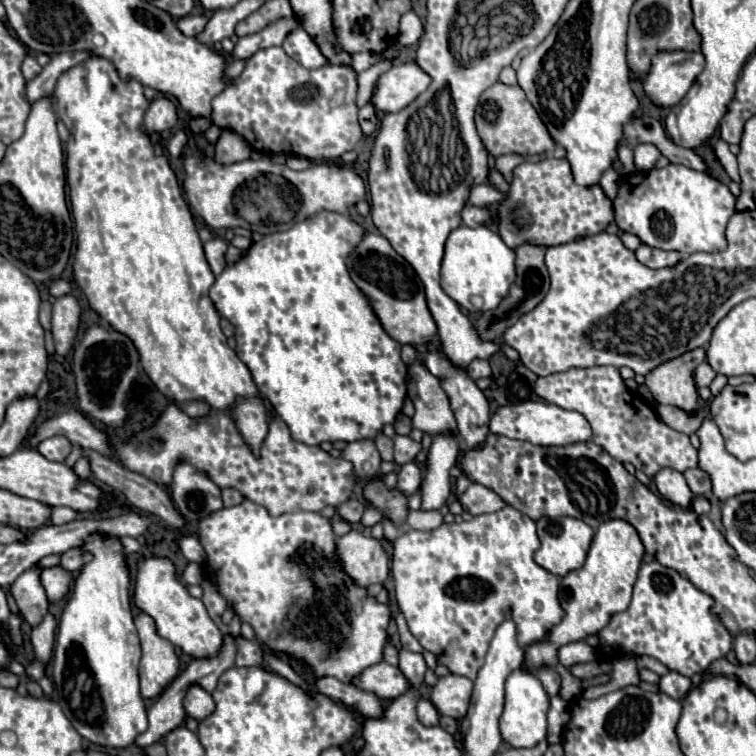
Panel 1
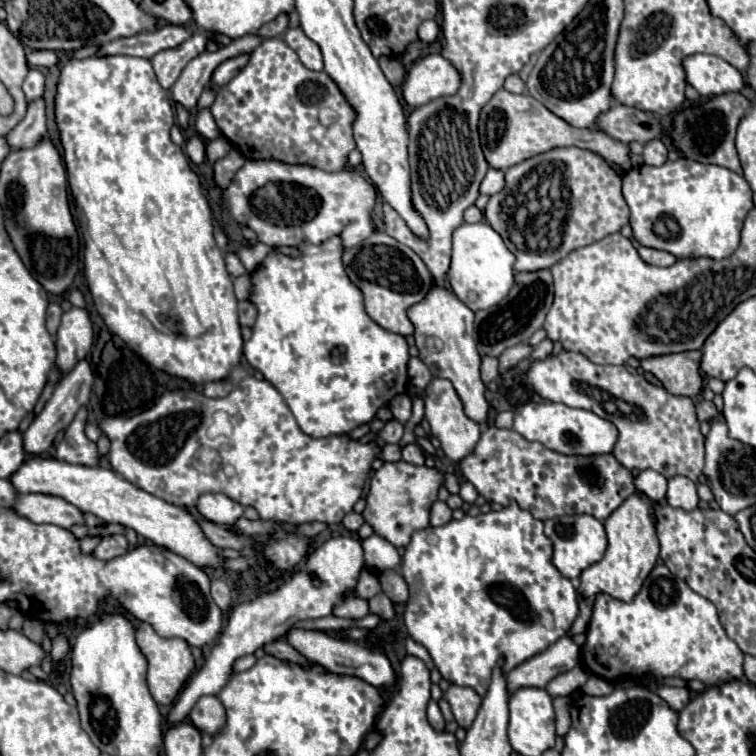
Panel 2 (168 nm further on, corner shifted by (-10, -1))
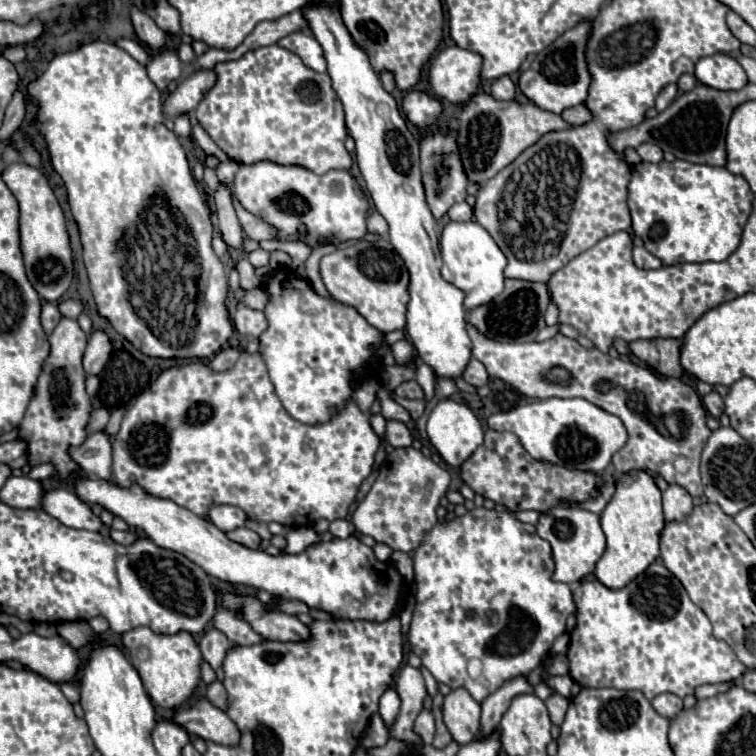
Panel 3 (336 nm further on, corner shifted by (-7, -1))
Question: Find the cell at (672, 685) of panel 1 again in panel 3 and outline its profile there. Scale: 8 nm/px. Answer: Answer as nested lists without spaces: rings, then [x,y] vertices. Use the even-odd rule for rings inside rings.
[[[659,694],[651,700],[651,704],[661,716],[667,716],[667,718],[675,718],[677,712],[683,710],[683,700],[675,694]]]

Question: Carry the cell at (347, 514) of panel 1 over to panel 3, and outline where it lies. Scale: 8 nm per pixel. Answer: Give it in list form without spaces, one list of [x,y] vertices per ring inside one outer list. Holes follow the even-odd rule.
[[[333,520],[329,532],[333,536],[337,536],[337,538],[347,538],[347,536],[351,536],[355,532],[355,526],[353,526],[351,520]]]

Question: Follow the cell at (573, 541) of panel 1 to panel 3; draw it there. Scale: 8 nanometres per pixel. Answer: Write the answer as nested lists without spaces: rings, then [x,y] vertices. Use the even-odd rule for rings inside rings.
[[[553,508],[551,512],[545,512],[539,516],[537,522],[537,534],[547,540],[553,548],[555,558],[555,574],[553,580],[575,584],[585,574],[591,574],[597,560],[605,552],[605,536],[599,526],[599,516],[593,512],[587,512],[583,508]]]

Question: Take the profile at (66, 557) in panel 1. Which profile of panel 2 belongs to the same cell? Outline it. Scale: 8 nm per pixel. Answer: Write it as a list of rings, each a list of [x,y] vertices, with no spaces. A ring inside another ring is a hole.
[[[118,534],[118,536],[104,536],[102,542],[98,544],[98,548],[94,550],[96,558],[100,560],[112,560],[116,556],[122,556],[126,550],[130,548],[128,540],[124,534]]]

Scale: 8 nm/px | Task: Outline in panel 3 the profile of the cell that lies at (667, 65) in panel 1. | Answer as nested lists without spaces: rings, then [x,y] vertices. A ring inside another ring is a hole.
[[[713,54],[695,64],[695,78],[703,86],[715,90],[741,90],[747,84],[747,74],[733,56]]]

